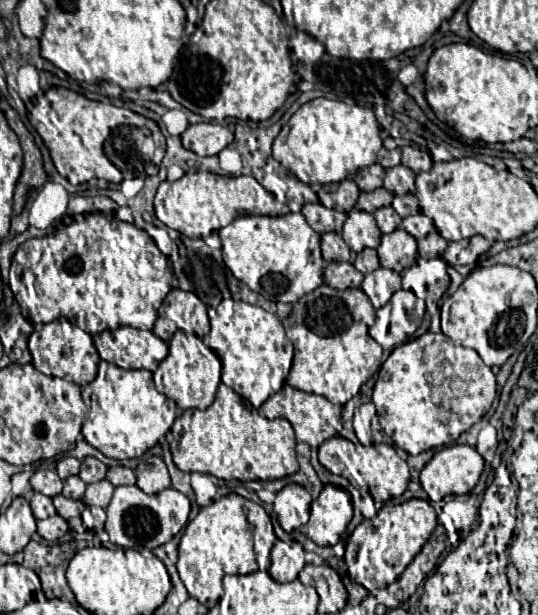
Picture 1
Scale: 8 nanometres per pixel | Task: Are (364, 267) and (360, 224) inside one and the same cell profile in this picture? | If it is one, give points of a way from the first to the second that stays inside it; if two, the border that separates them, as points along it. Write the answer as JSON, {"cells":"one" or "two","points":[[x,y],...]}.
{"cells":"two","points":[[354,255],[360,253],[360,251],[363,251],[367,248],[372,248],[376,250]]}

